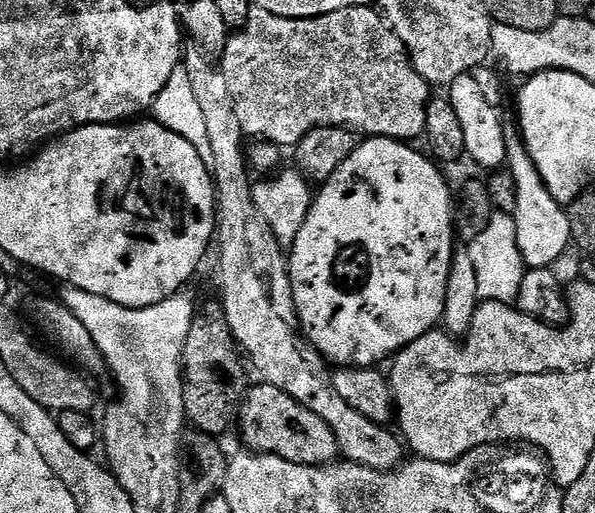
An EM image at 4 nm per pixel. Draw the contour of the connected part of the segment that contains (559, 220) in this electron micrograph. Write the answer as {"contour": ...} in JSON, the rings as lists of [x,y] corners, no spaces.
{"contour":[[[520,135],[507,136],[505,163],[508,172],[515,178],[515,198],[519,201],[519,206],[515,206],[511,214],[519,238],[519,254],[523,254],[526,269],[553,268],[556,260],[571,248],[573,239],[566,205],[555,202],[555,198],[551,198],[551,190],[547,190]]]}

